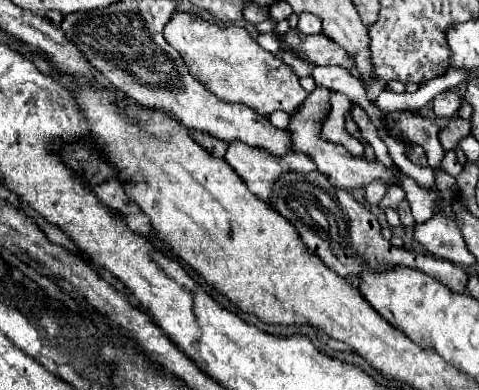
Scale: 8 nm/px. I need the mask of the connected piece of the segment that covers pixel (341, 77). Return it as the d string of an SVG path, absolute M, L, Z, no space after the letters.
M326 65L326 67L314 67L312 77L316 85L326 85L330 91L342 91L350 97L352 103L360 105L364 109L364 103L368 101L362 81L350 73L346 67L340 65Z

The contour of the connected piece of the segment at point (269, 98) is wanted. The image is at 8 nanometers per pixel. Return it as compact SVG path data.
M174 13L164 29L164 37L182 53L196 77L224 101L242 103L264 115L274 111L294 115L308 97L292 67L286 65L278 55L264 51L242 27L224 29L194 13Z

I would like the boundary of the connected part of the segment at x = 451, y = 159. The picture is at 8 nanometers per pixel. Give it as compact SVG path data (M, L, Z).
M450 151L450 155L446 155L446 157L444 157L442 167L444 167L450 175L454 175L454 177L458 177L458 175L460 175L460 171L462 171L462 165L458 163L458 159L456 159L454 151Z

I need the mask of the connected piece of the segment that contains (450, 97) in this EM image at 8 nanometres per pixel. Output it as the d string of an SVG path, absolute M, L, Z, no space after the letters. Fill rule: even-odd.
M444 91L440 95L434 97L434 113L438 117L446 117L446 119L452 119L456 117L460 109L460 95L454 93L454 91Z

